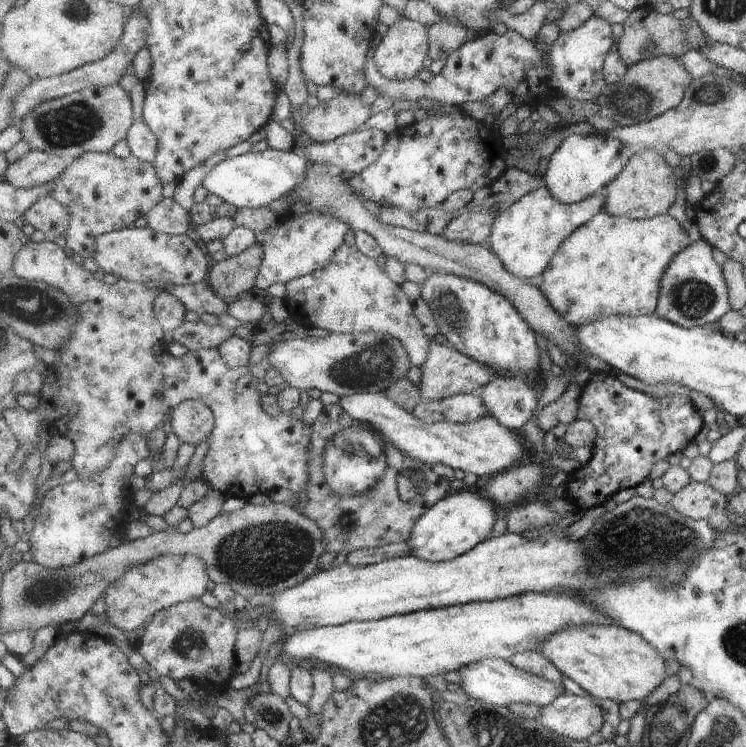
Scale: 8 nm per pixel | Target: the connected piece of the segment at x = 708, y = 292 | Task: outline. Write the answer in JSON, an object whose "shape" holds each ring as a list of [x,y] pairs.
{"shape":[[[703,239],[692,242],[670,261],[659,282],[659,302],[655,314],[684,329],[716,323],[729,310],[722,269],[711,255],[712,246]]]}

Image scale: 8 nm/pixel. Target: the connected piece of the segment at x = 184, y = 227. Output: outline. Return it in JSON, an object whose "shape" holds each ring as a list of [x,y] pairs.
{"shape":[[[174,197],[164,198],[144,216],[147,225],[153,230],[171,235],[192,234],[194,226],[190,222],[189,211],[174,199]]]}

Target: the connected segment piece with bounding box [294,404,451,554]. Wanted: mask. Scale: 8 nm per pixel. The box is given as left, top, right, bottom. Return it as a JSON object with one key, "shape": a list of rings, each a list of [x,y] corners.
{"shape":[[[340,404],[323,406],[312,427],[309,484],[305,490],[297,492],[294,507],[323,529],[323,544],[327,553],[338,554],[343,548],[353,552],[398,542],[407,543],[415,524],[427,509],[451,494],[451,480],[435,474],[429,464],[405,456],[397,446],[387,445],[370,428],[357,423]]]}

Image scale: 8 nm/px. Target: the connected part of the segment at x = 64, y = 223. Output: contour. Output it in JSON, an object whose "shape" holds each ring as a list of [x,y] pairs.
{"shape":[[[51,195],[39,198],[26,212],[25,219],[32,227],[41,230],[47,239],[69,235],[69,212]]]}

